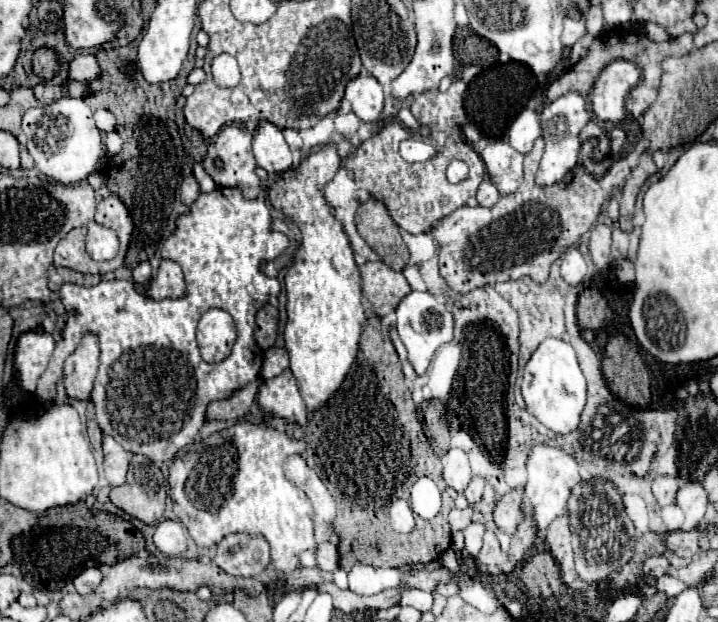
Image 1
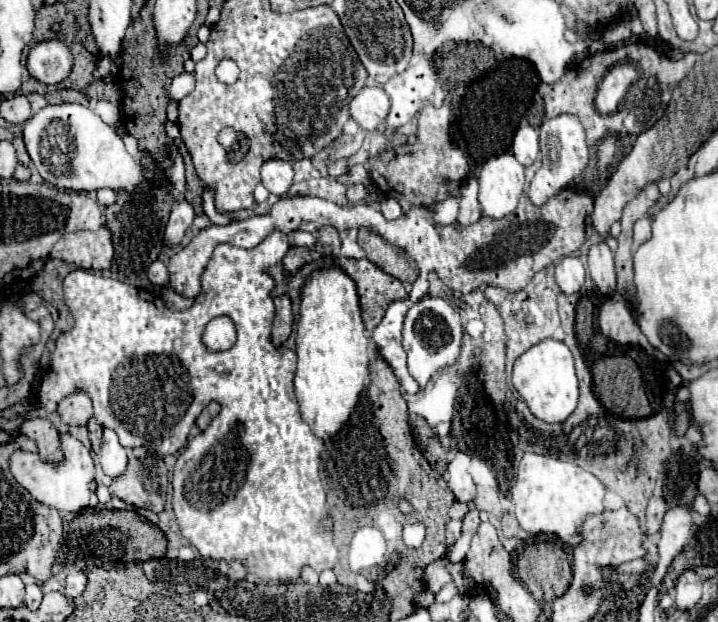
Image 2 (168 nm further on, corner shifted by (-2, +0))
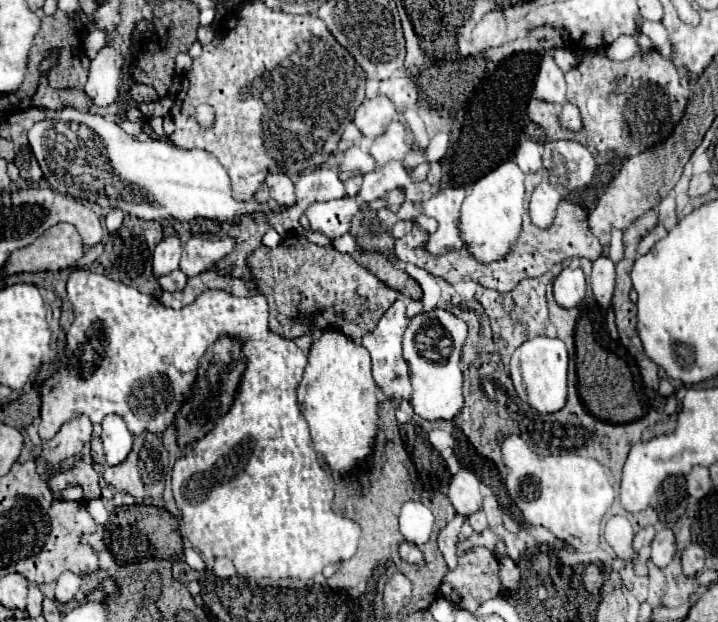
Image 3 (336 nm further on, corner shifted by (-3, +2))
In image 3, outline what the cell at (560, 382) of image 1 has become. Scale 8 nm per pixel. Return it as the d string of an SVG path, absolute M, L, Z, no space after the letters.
M533 337L525 341L511 357L509 371L515 391L521 401L529 403L539 413L557 413L567 403L567 347L561 339Z

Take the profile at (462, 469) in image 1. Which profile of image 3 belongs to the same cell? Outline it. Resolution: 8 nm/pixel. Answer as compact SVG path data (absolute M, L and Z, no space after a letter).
M459 469L451 483L449 483L449 499L459 515L471 515L473 511L481 509L481 491L479 491L479 479L475 473L467 469Z

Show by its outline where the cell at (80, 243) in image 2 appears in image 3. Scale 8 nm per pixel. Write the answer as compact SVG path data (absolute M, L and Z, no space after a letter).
M61 223L49 229L49 233L43 233L33 245L17 249L3 269L5 273L57 271L75 265L85 253L87 247L83 245L77 229L69 223Z

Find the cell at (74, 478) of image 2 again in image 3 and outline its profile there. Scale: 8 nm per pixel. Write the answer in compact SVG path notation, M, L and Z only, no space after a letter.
M67 485L63 489L63 499L65 501L77 501L77 503L83 503L85 495L83 495L83 489L79 485Z

